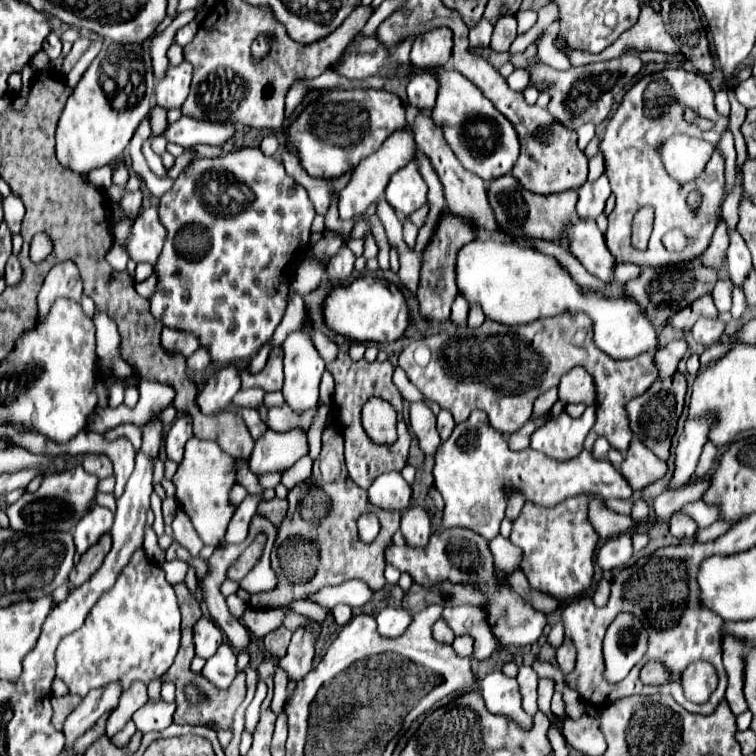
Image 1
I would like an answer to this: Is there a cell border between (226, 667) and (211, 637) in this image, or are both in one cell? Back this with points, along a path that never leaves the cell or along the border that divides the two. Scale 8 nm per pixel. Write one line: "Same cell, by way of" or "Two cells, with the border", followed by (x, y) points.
Two cells, with the border (207, 660), (216, 654), (218, 647), (220, 647), (220, 645), (222, 645), (222, 643), (225, 640)

